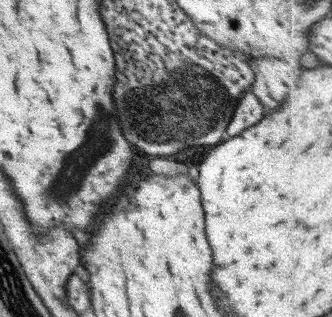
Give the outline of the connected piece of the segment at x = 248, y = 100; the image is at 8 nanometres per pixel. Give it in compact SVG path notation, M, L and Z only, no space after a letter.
M250 90L243 92L237 100L237 105L233 110L233 115L226 127L227 135L233 137L241 133L243 129L255 125L263 117L263 107L259 103L258 97Z

